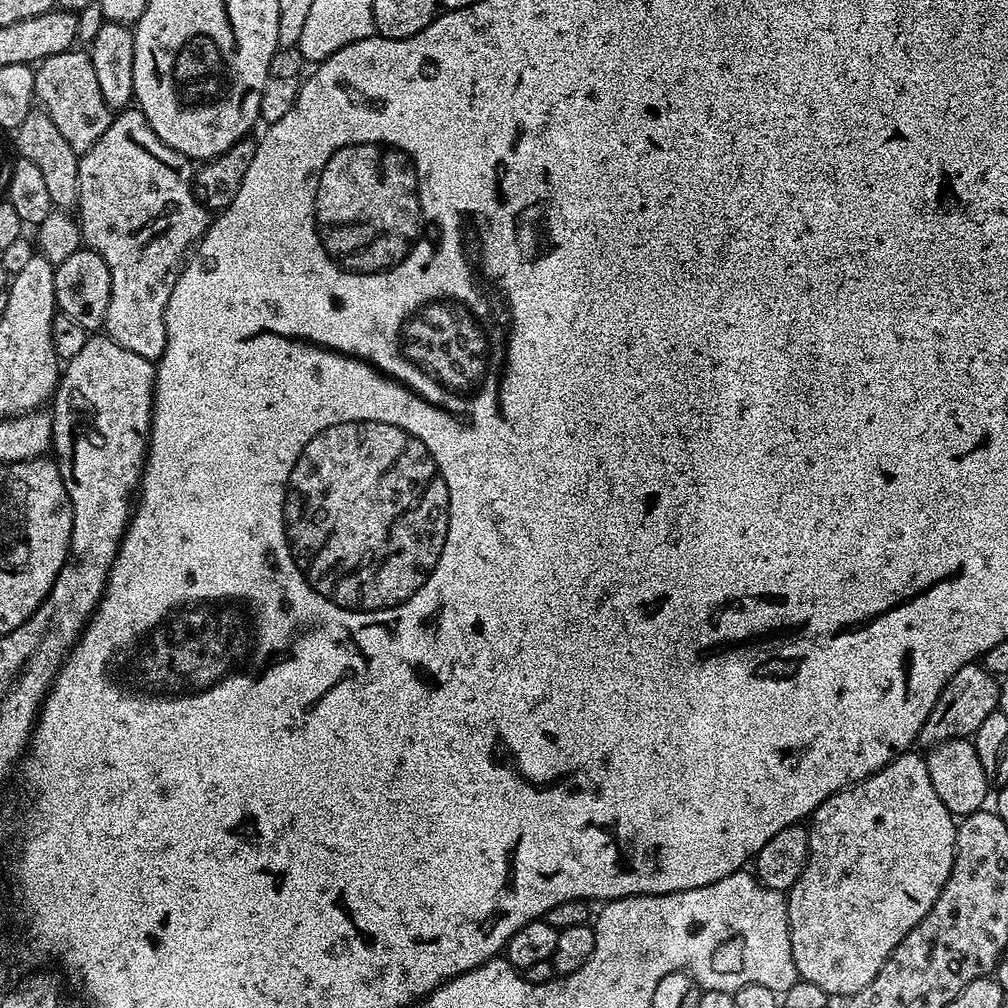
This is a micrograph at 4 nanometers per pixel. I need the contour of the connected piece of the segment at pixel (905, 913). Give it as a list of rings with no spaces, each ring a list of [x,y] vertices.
[[[912,750],[903,752],[901,756],[892,759],[885,768],[879,768],[873,776],[868,776],[859,784],[851,785],[834,793],[830,798],[826,798],[826,802],[819,804],[815,812],[812,813],[810,823],[807,825],[808,861],[798,882],[794,882],[794,886],[786,893],[790,946],[792,947],[790,963],[796,967],[799,979],[814,982],[814,986],[822,986],[822,990],[826,990],[829,997],[847,998],[858,990],[862,990],[862,986],[870,986],[870,982],[874,982],[878,970],[882,970],[886,958],[890,958],[894,946],[898,946],[898,942],[902,942],[902,938],[906,938],[906,934],[910,934],[910,930],[914,926],[918,926],[918,922],[922,922],[922,918],[926,918],[926,914],[930,910],[930,906],[934,906],[942,886],[946,886],[946,878],[950,878],[950,870],[954,866],[956,857],[957,821],[942,804],[942,799],[938,798],[938,793],[934,790],[933,783],[930,782],[925,757],[920,754],[915,756],[914,753],[915,751]]]

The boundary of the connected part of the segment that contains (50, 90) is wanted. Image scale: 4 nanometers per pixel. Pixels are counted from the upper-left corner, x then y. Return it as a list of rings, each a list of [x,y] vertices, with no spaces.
[[[69,50],[62,54],[50,54],[50,58],[41,60],[35,65],[36,100],[39,107],[58,126],[62,138],[70,142],[70,150],[82,154],[106,134],[114,115],[109,108],[98,78],[94,75],[94,62],[87,51]]]

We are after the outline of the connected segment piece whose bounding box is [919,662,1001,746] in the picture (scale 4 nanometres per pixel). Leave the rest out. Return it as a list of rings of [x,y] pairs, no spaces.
[[[977,662],[962,666],[958,674],[946,682],[942,694],[938,694],[938,702],[934,702],[934,710],[930,710],[930,718],[920,731],[919,743],[925,746],[933,746],[944,743],[950,739],[962,739],[971,737],[990,718],[992,712],[997,711],[1000,702],[1001,681],[990,675],[983,663]]]

